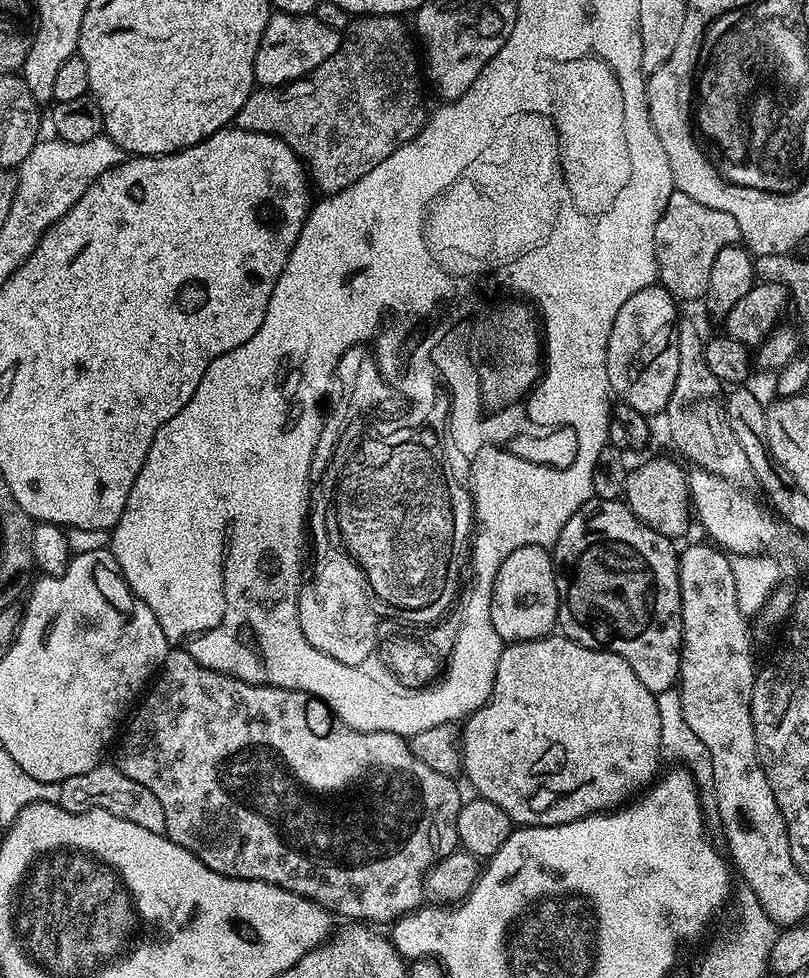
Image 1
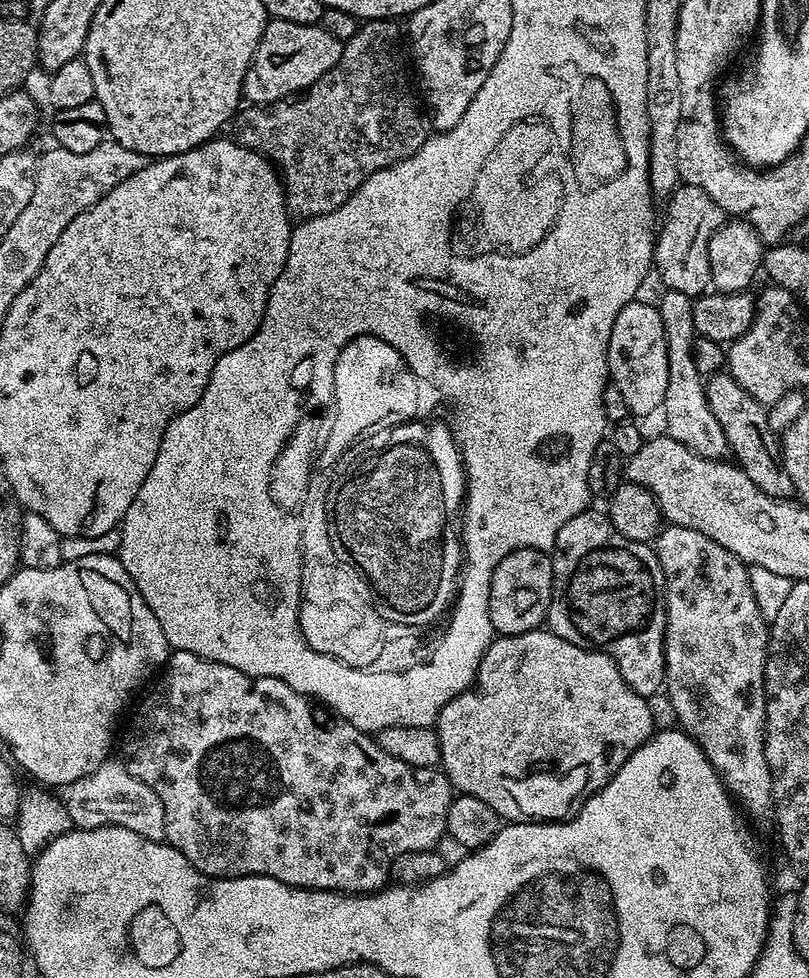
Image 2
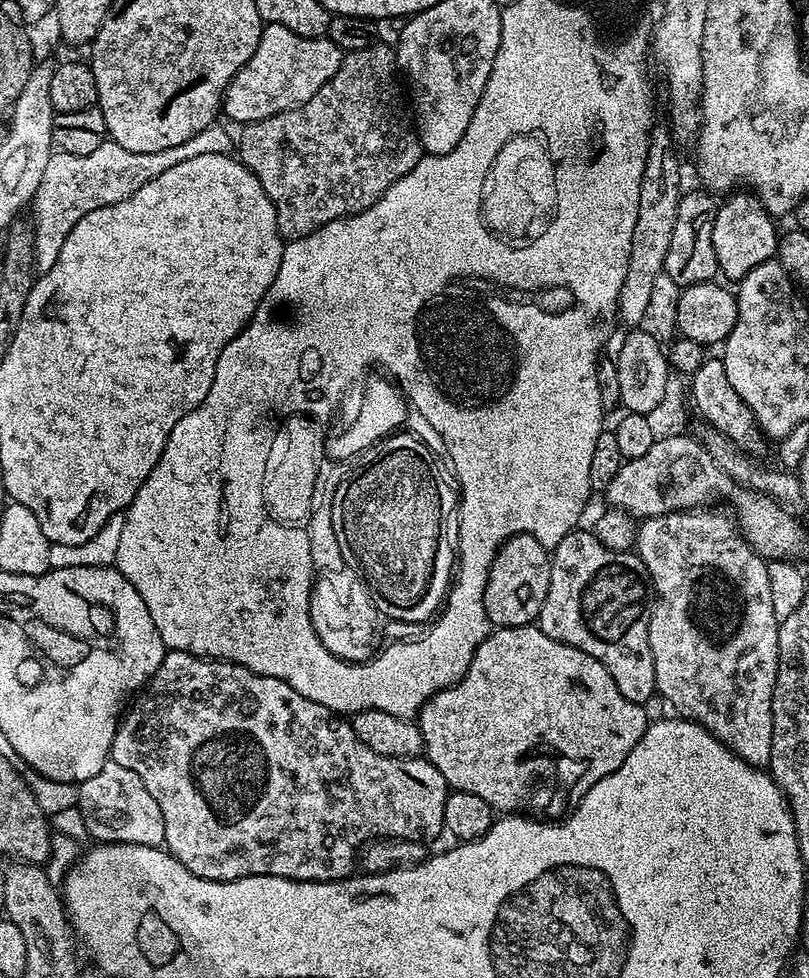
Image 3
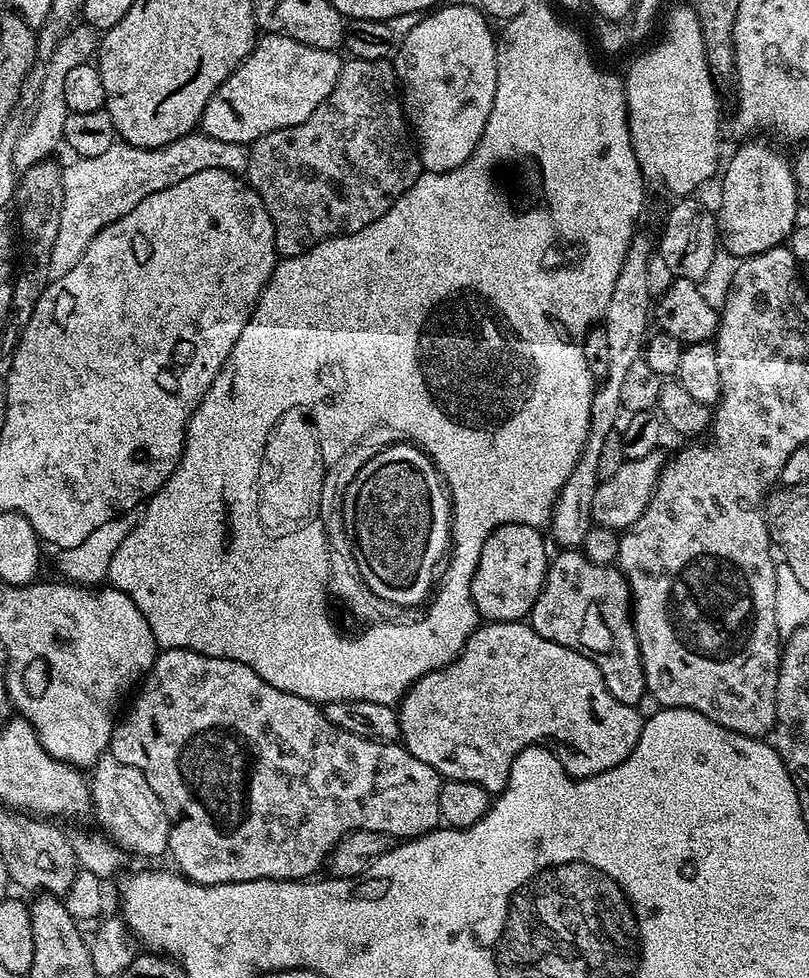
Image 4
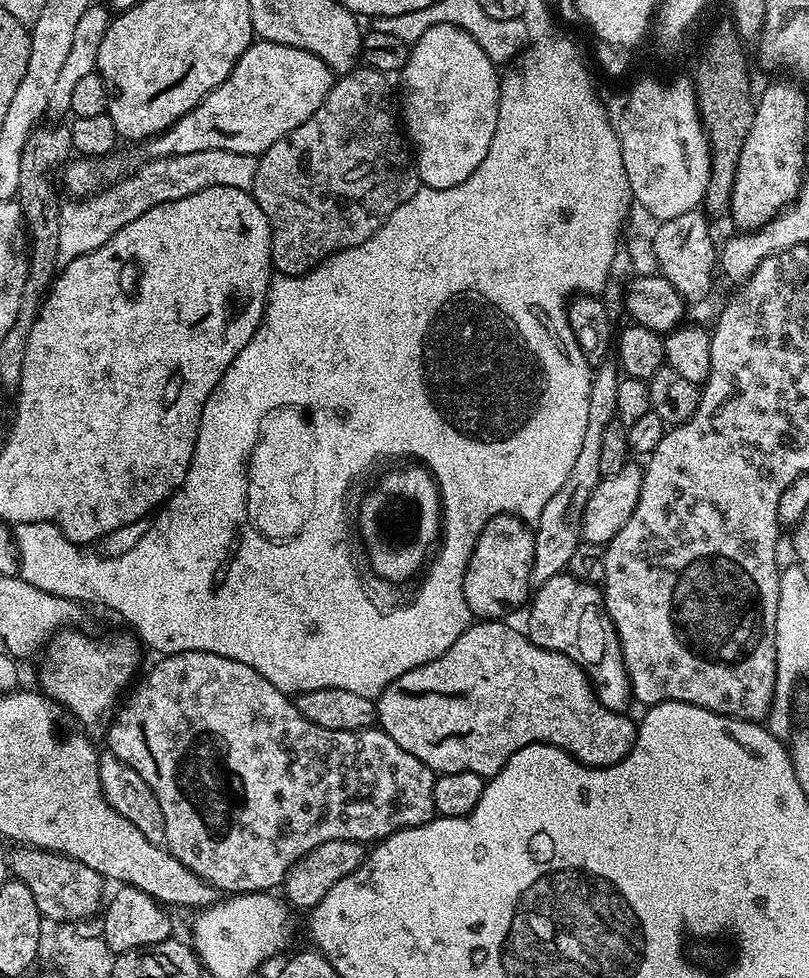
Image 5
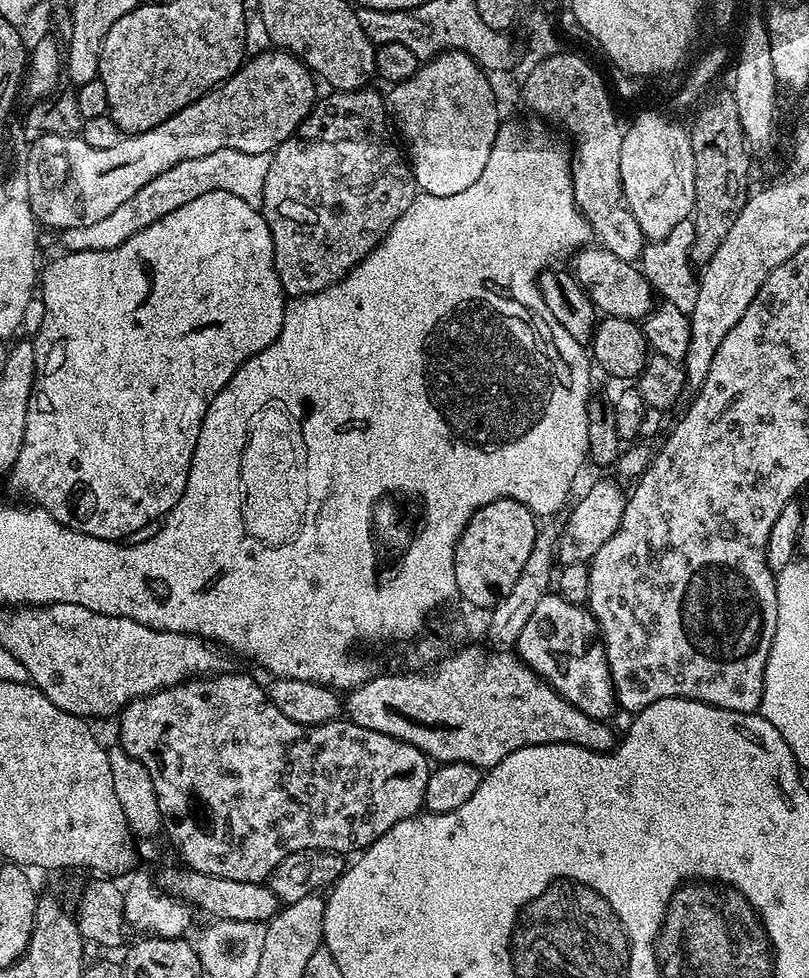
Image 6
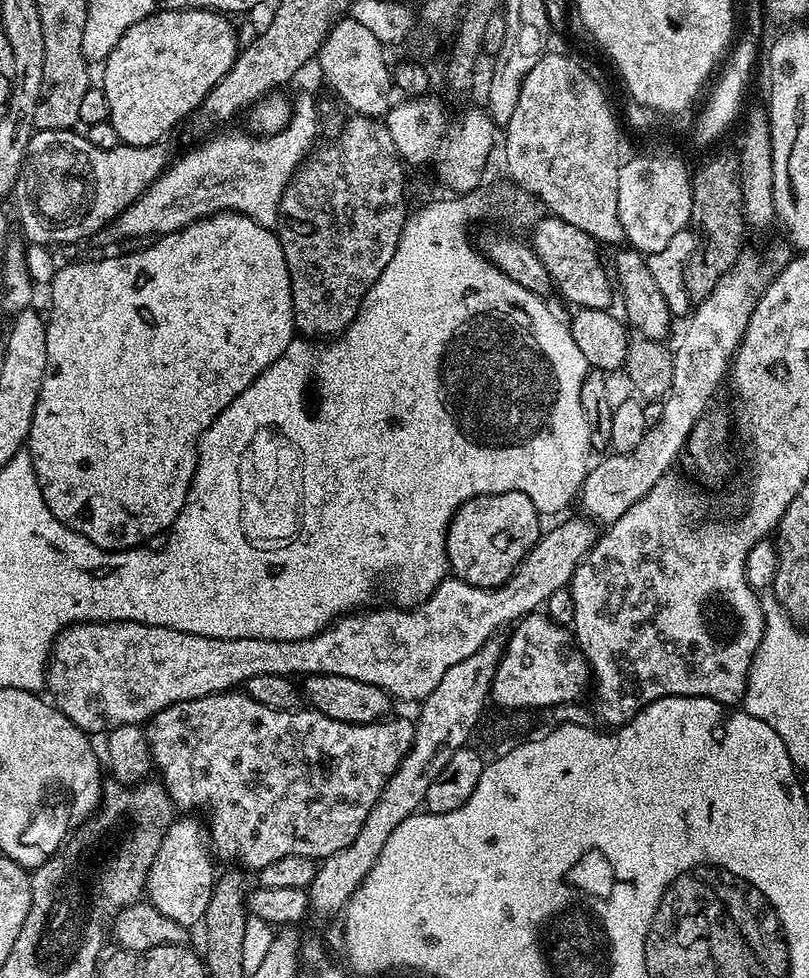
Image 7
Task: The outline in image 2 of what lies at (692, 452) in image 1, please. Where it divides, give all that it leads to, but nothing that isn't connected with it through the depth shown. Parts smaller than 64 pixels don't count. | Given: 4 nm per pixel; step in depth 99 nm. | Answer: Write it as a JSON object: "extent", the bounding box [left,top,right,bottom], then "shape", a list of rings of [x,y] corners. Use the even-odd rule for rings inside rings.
{"extent":[658,290,729,460],"shape":[[[667,290],[661,293],[658,307],[662,314],[662,330],[666,330],[666,358],[670,370],[670,378],[666,378],[664,399],[669,427],[667,435],[682,442],[682,446],[686,446],[702,458],[724,460],[729,455],[726,434],[722,434],[722,426],[718,426],[718,418],[714,418],[714,410],[710,410],[710,402],[706,402],[705,377],[701,376],[698,366],[694,366],[692,343],[695,342],[697,334],[692,309],[693,297]]]}

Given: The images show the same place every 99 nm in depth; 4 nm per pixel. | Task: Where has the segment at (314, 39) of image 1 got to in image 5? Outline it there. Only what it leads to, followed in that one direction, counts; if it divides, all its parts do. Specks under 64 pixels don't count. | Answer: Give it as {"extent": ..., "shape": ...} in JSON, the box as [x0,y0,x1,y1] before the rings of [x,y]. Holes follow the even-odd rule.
{"extent":[147,39,334,158],"shape":[[[253,39],[234,70],[194,110],[147,141],[147,155],[155,158],[196,154],[198,150],[230,150],[234,154],[259,157],[278,138],[302,126],[322,106],[333,83],[334,73],[322,58],[294,46]]]}

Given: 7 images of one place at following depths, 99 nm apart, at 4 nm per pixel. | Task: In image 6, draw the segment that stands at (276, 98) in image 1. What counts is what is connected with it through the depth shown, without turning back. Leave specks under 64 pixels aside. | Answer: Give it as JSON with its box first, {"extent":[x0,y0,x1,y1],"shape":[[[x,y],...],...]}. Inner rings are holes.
{"extent":[262,86,418,298],"shape":[[[365,86],[353,92],[332,90],[327,94],[329,96],[321,95],[313,104],[312,112],[296,127],[296,133],[290,138],[286,138],[286,142],[282,142],[276,147],[275,152],[271,153],[270,170],[266,170],[262,211],[270,226],[270,234],[274,242],[274,266],[278,274],[278,282],[284,288],[285,297],[288,298],[309,296],[315,292],[326,290],[331,284],[337,284],[354,265],[361,264],[382,243],[390,226],[394,226],[394,222],[398,222],[398,218],[402,218],[402,214],[406,214],[410,202],[414,202],[414,198],[418,194],[416,179],[412,177],[409,161],[406,159],[401,145],[399,143],[396,145],[392,141],[393,129],[390,127],[390,113],[385,97],[381,93],[379,96],[372,86]]]}

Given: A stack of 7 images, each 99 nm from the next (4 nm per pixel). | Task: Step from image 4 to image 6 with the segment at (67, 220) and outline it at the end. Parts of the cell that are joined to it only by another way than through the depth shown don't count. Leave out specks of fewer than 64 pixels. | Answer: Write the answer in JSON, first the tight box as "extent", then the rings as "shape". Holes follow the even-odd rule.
{"extent":[59,150,271,252],"shape":[[[214,150],[214,154],[206,154],[206,158],[190,158],[186,162],[178,162],[166,170],[166,174],[158,174],[151,182],[146,182],[134,198],[122,202],[114,214],[102,218],[102,222],[94,222],[94,226],[78,226],[66,228],[59,233],[63,246],[70,252],[97,252],[122,246],[126,238],[138,234],[150,222],[158,222],[158,218],[166,218],[170,210],[178,210],[178,206],[186,206],[186,202],[194,202],[202,194],[210,194],[210,190],[226,190],[226,194],[238,194],[242,202],[250,202],[257,206],[264,203],[264,187],[266,186],[266,170],[270,170],[271,155],[242,154],[242,150]]]}

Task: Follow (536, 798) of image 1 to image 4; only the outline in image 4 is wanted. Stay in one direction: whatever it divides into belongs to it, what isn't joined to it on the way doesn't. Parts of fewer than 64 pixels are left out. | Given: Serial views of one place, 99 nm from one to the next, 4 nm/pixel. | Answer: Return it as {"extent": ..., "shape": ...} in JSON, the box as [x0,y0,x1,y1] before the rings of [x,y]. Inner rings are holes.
{"extent":[398,620,645,794],"shape":[[[514,620],[484,622],[477,626],[470,634],[468,641],[464,643],[463,650],[456,655],[456,659],[451,664],[418,678],[409,686],[403,698],[398,702],[398,711],[400,714],[400,740],[408,752],[414,754],[414,758],[426,762],[426,766],[430,766],[434,771],[440,773],[444,780],[474,782],[485,788],[490,794],[503,792],[508,784],[508,772],[517,763],[520,752],[533,746],[551,750],[562,762],[564,771],[573,778],[597,776],[606,770],[616,768],[634,750],[645,722],[633,705],[618,702],[618,698],[614,698],[614,694],[610,694],[610,690],[593,660],[566,646],[558,646],[558,642],[550,642],[546,638],[542,638],[542,634],[538,634],[532,629],[531,623]]]}

